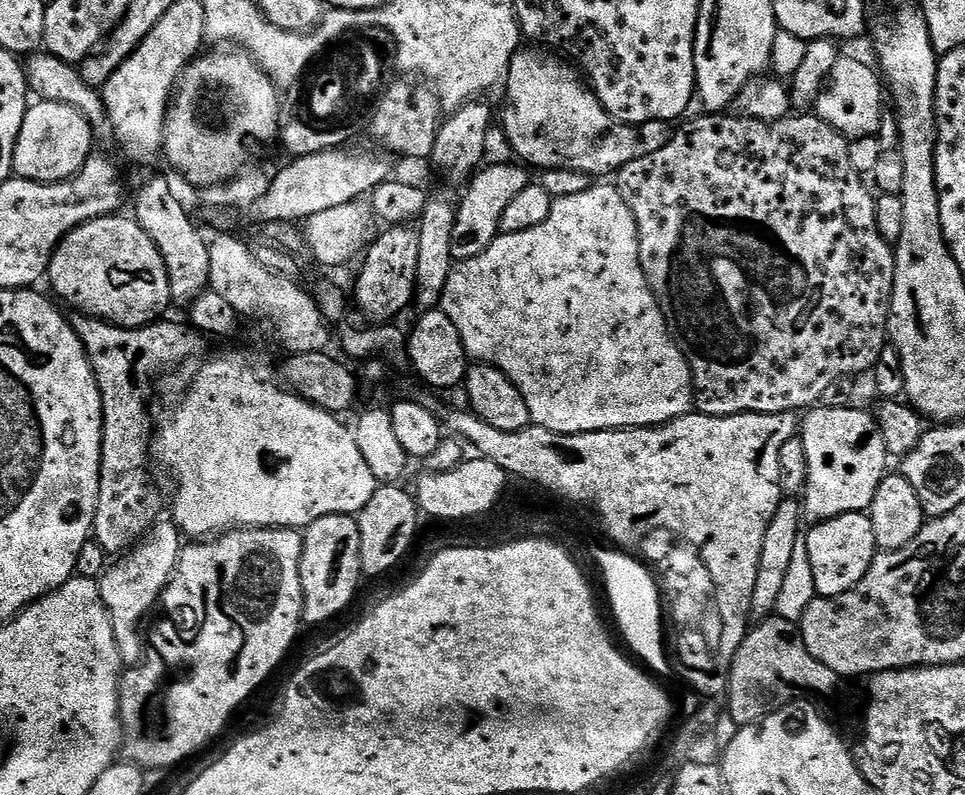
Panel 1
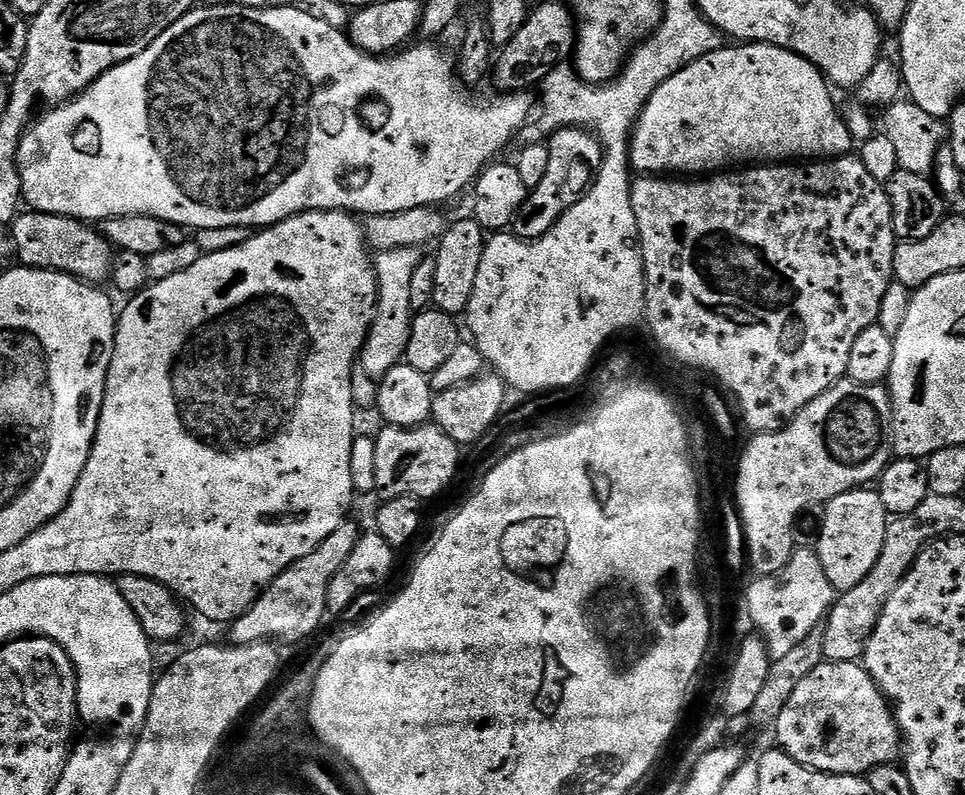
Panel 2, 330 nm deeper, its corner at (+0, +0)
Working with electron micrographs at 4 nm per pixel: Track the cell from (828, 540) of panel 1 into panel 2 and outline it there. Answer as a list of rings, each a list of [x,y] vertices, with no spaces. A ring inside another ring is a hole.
[[[867,487],[833,496],[825,508],[828,509],[820,524],[820,541],[814,544],[814,551],[837,593],[849,592],[866,578],[866,574],[870,574],[870,570],[874,570],[874,562],[878,562],[878,554],[882,554],[886,542],[890,513],[882,506],[879,491]]]

